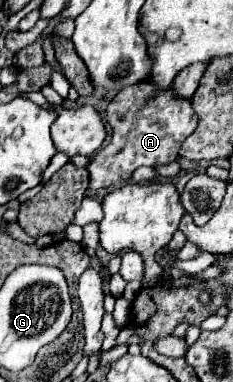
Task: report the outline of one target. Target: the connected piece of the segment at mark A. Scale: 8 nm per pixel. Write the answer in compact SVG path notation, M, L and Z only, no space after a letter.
M148 80L120 90L110 102L106 118L112 126L112 140L88 164L92 190L128 182L140 166L164 166L174 162L178 158L180 144L194 132L198 122L190 100L174 100L172 90L156 92Z

